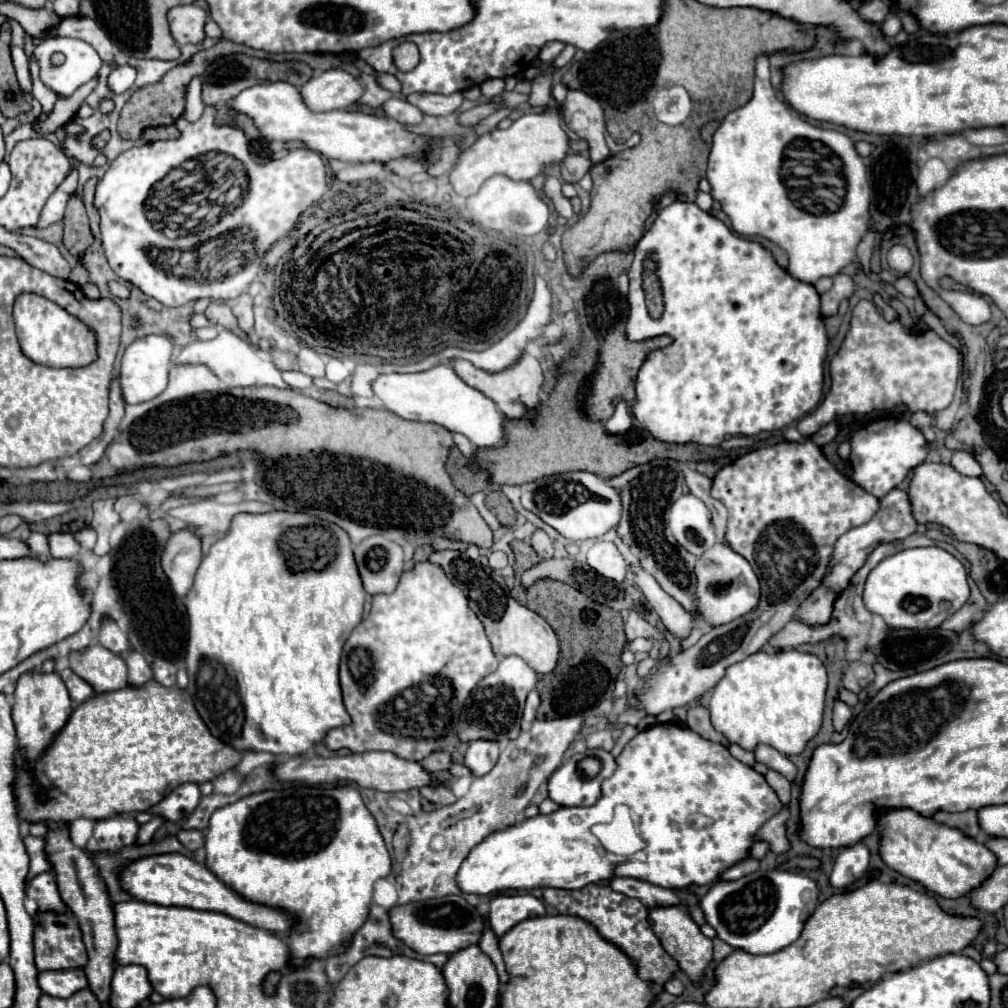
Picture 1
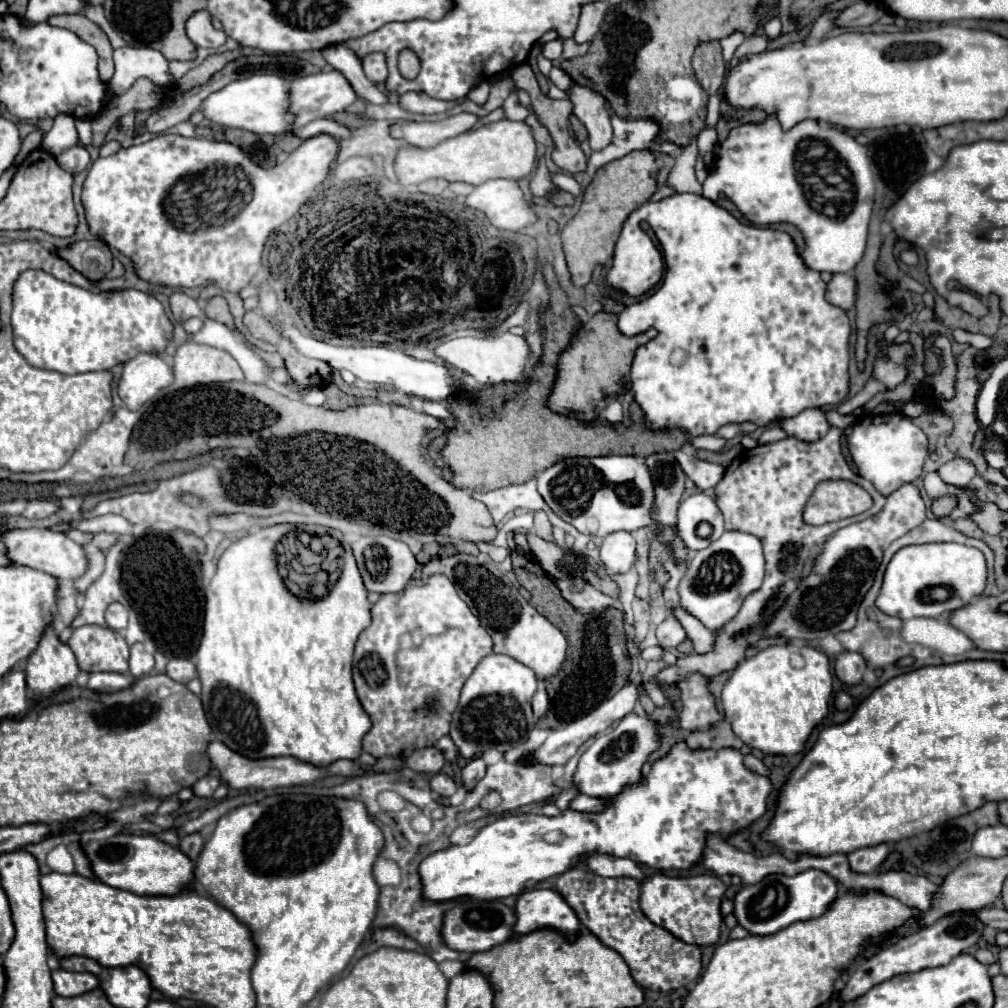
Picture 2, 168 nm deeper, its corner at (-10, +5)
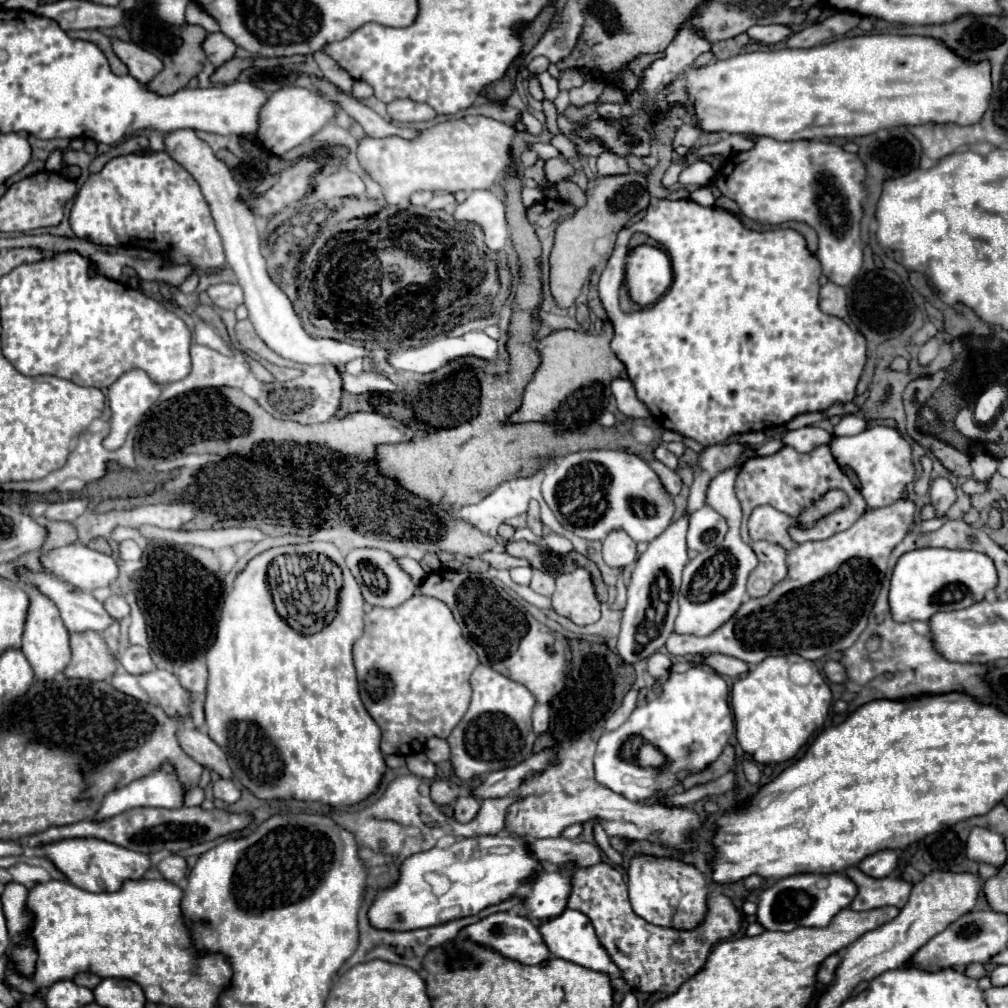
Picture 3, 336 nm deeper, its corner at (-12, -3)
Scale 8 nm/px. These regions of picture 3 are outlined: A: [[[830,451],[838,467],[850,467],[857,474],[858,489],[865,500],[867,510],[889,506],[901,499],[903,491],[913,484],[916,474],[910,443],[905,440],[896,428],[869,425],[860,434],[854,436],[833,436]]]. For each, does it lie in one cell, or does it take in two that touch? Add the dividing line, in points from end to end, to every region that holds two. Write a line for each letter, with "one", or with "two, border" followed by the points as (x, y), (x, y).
A: one

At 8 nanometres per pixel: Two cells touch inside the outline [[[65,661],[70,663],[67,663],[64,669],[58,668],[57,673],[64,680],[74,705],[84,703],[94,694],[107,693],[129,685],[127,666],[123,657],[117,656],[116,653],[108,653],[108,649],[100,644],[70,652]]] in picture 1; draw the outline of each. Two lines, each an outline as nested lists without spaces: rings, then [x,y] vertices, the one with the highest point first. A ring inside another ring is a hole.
[[[102,645],[70,652],[65,659],[69,669],[87,681],[95,694],[107,693],[127,687],[128,671],[122,656],[108,653]]]
[[[64,666],[64,669],[62,667],[58,668],[57,673],[64,680],[74,705],[84,703],[84,701],[94,696],[95,692],[91,685],[84,681],[82,677],[76,675],[68,666]]]

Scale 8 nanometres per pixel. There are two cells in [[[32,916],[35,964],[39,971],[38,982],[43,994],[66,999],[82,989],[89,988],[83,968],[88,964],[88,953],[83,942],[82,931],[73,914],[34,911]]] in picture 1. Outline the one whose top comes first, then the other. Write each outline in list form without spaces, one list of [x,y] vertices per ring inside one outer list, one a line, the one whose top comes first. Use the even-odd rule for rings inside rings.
[[[34,911],[32,916],[35,964],[39,972],[83,968],[88,964],[88,953],[83,942],[82,931],[73,914]]]
[[[84,968],[42,971],[39,972],[38,982],[43,994],[60,999],[89,988]]]

